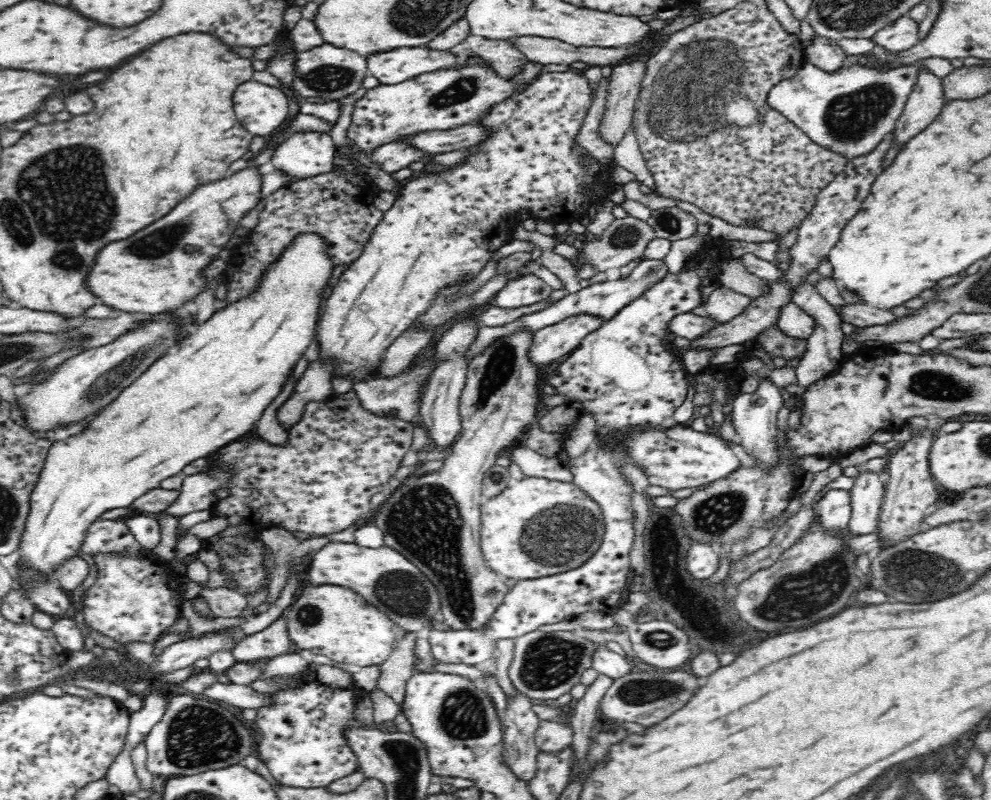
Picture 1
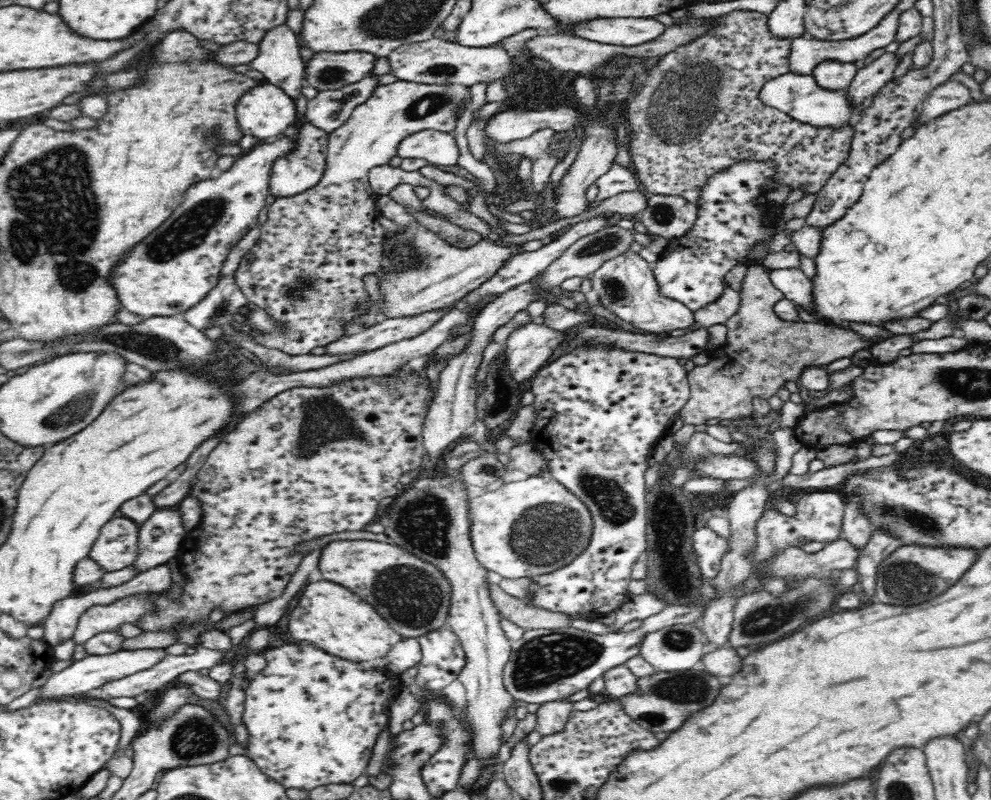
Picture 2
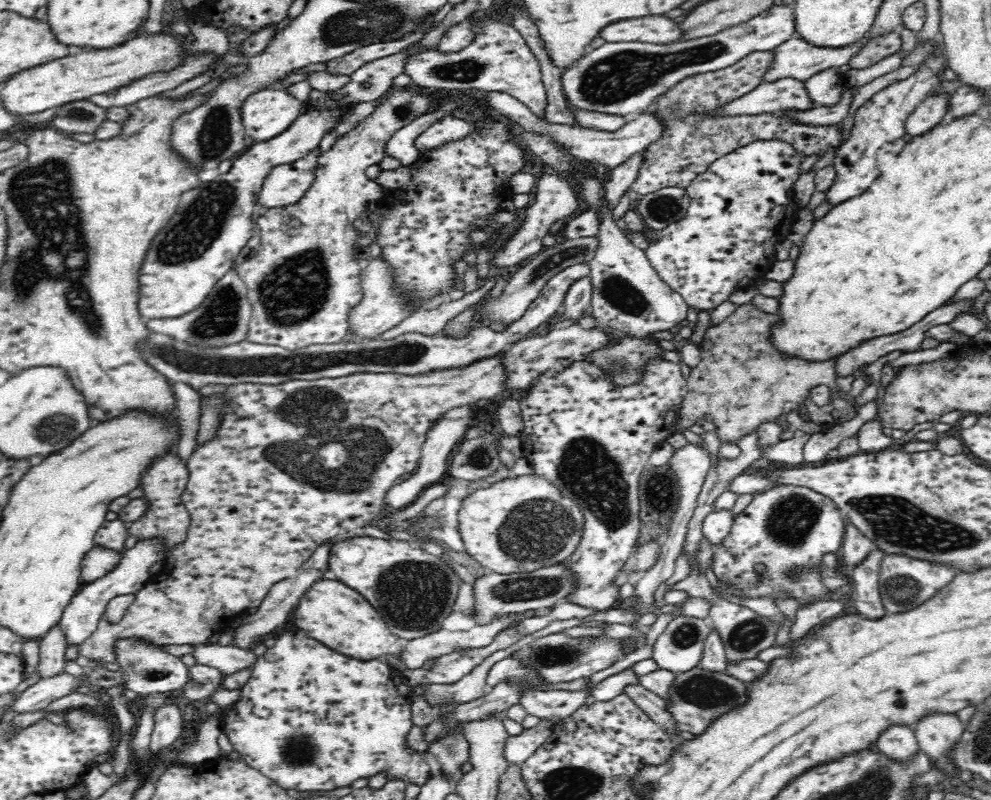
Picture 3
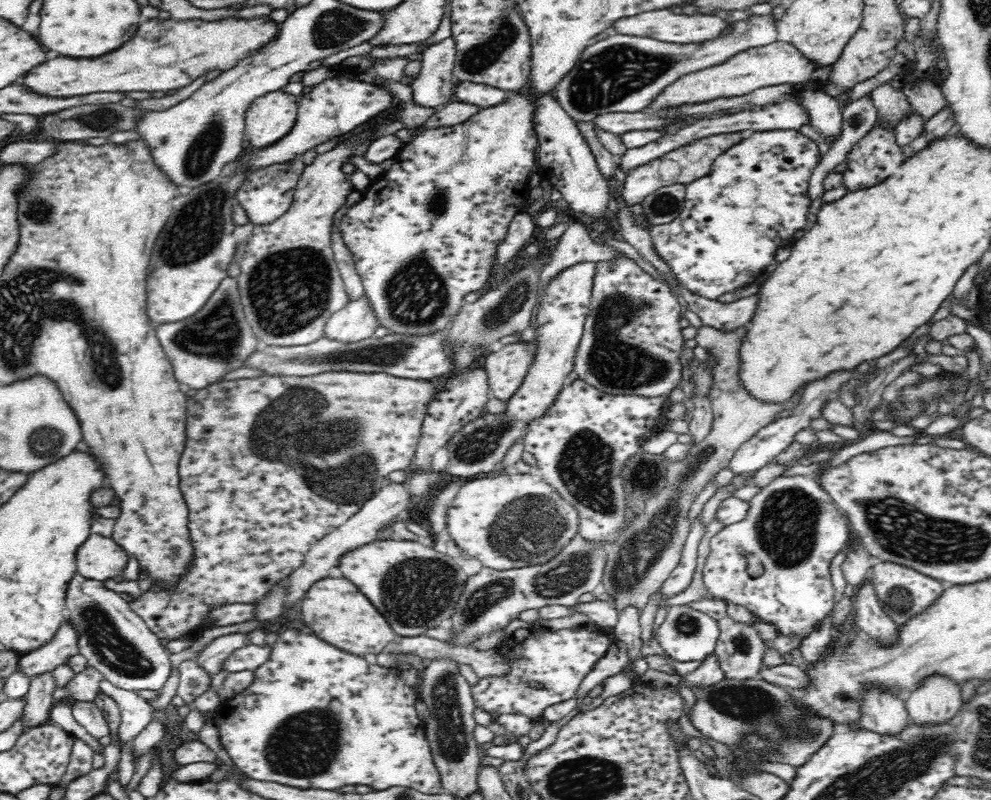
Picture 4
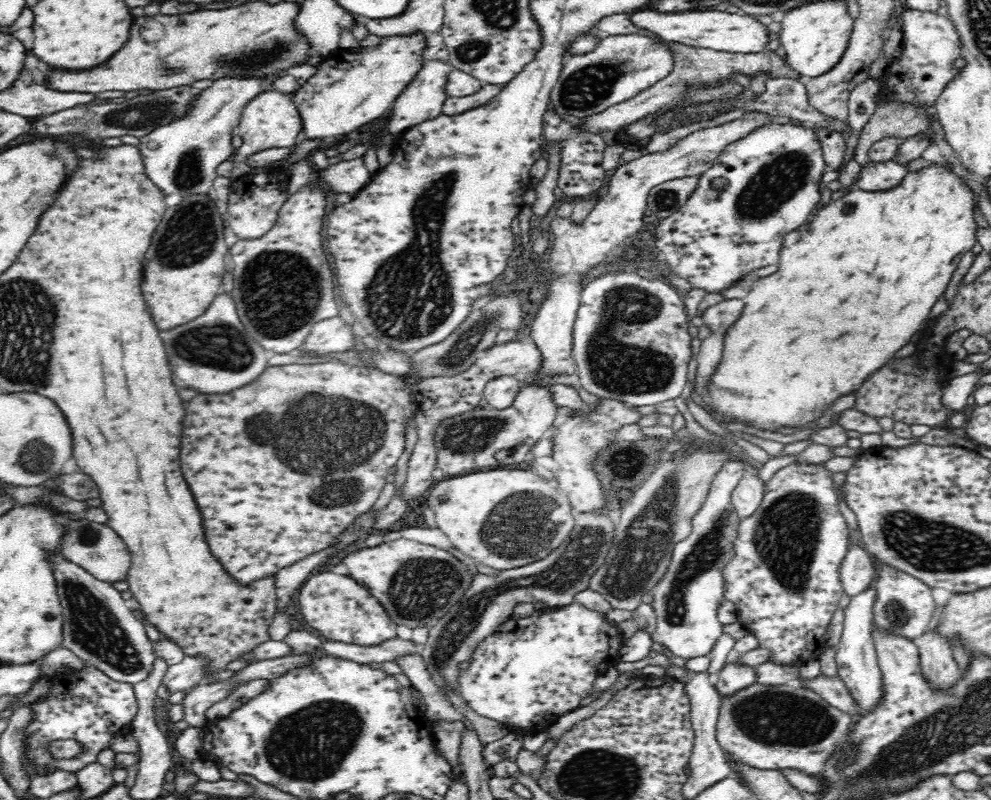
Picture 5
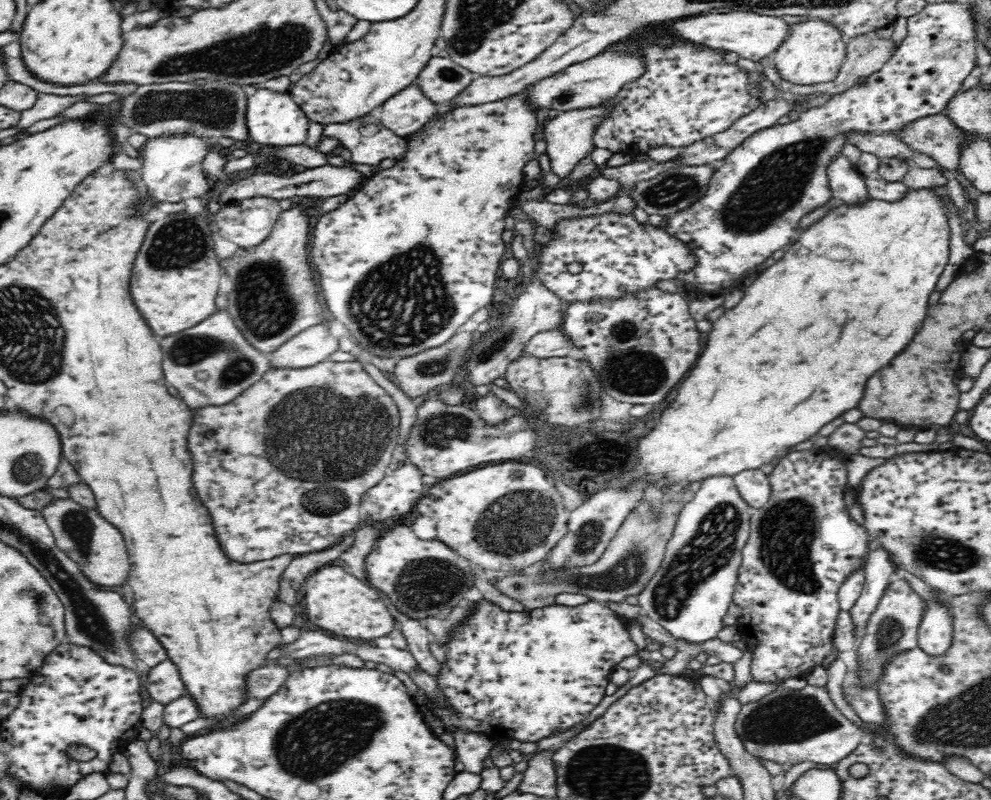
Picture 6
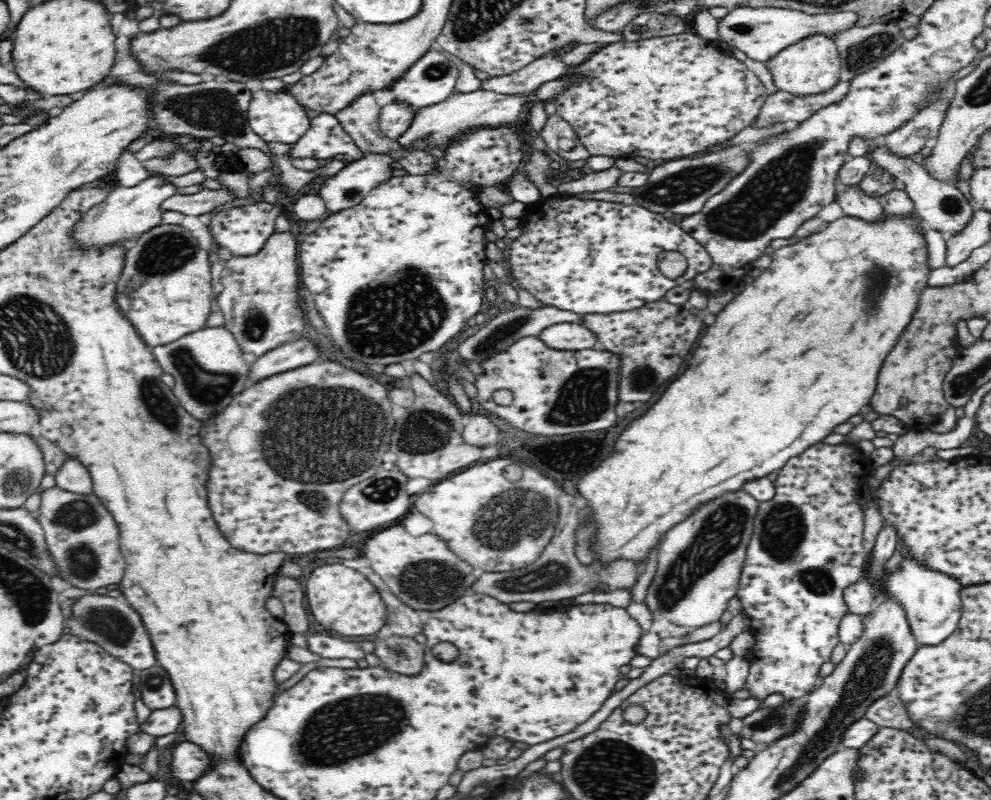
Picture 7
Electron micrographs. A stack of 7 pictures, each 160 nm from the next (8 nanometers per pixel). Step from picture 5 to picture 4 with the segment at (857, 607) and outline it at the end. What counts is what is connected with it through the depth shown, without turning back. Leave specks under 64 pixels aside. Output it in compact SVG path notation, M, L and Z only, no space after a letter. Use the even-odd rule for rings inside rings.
M872 689L863 696L858 728L885 738L902 736L911 722L905 702L894 693Z

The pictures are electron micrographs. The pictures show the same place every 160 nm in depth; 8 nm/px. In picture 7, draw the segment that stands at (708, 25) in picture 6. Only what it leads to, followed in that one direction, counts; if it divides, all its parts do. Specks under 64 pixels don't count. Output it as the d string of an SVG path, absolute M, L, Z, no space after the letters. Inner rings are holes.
M740 7L729 10L723 18L718 19L717 31L720 41L745 52L747 57L752 60L766 62L787 46L795 44L811 34L824 34L832 38L835 36L834 32L854 27L854 22L856 22L856 14L850 12L809 15L796 10L772 7L759 9Z

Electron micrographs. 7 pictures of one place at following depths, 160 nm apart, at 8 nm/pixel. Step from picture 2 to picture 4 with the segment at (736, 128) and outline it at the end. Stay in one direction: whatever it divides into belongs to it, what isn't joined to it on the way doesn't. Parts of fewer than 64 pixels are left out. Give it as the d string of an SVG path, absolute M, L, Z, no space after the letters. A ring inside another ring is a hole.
M738 131L715 134L706 136L706 138L696 138L696 140L684 146L679 146L676 150L664 154L663 157L656 158L656 160L648 162L648 164L629 170L626 174L624 186L621 187L623 197L627 204L632 206L632 204L638 204L638 202L641 203L644 198L659 188L675 184L687 185L697 178L702 178L702 176L708 174L716 157L724 154L725 150L732 148L732 146L743 140L742 131Z

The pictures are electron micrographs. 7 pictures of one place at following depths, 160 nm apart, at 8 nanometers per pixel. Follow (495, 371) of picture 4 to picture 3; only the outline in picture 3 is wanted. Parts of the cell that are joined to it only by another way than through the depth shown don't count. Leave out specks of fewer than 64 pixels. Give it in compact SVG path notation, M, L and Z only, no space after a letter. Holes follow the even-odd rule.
M579 323L567 328L549 330L545 336L528 337L516 341L507 349L503 356L503 363L507 366L508 389L528 390L534 380L538 379L548 369L555 368L558 358L582 361L590 353L600 349L607 349L610 345L621 343L619 338L613 338L612 332L602 330L599 326L584 329Z

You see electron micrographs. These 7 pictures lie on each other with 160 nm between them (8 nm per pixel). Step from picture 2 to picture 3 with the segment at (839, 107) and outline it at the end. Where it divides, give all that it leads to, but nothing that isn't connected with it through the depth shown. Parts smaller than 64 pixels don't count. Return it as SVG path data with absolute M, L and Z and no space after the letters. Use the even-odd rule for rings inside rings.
M780 78L774 82L762 81L752 92L746 93L743 97L729 102L719 108L721 114L760 114L778 113L782 111L805 111L818 107L810 98L805 87L805 81L796 78Z

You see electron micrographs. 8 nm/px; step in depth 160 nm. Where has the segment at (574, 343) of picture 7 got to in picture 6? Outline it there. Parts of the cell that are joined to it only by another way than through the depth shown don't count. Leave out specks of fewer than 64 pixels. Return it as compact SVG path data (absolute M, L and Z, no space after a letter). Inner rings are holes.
M554 329L532 336L522 348L522 355L538 358L565 357L572 349L572 339L568 339L566 333Z

